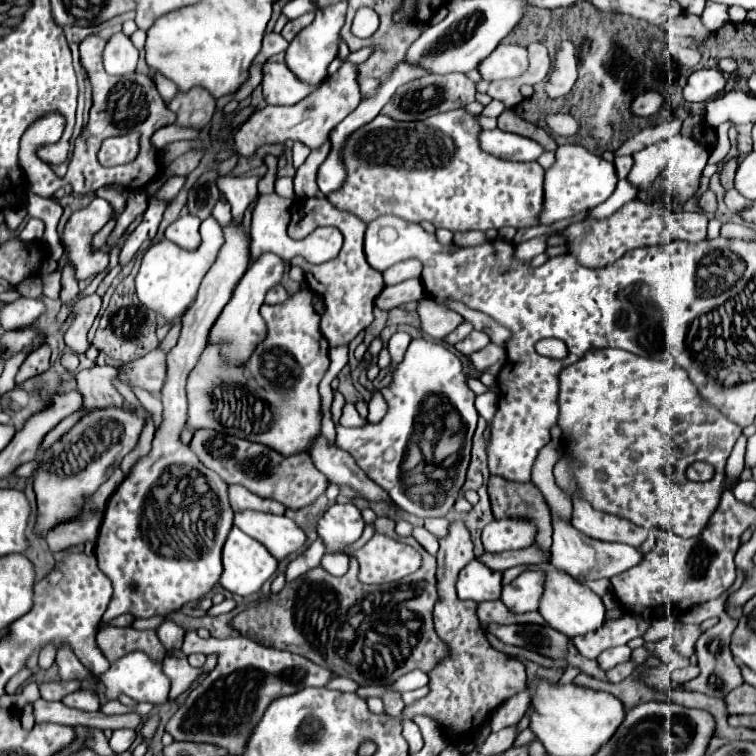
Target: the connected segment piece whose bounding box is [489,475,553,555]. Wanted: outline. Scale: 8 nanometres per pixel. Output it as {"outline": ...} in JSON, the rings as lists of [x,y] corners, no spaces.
{"outline":[[[491,475],[489,479],[489,499],[493,507],[495,519],[525,519],[537,525],[535,545],[545,553],[551,555],[551,515],[549,507],[539,493],[539,489],[527,483],[507,481],[503,477]]]}

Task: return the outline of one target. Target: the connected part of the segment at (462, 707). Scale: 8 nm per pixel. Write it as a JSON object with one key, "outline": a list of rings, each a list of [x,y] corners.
{"outline":[[[451,521],[449,531],[441,537],[441,547],[437,553],[437,587],[439,601],[433,611],[435,631],[447,641],[451,647],[451,655],[443,659],[433,671],[429,671],[429,695],[415,701],[411,707],[403,709],[403,719],[411,719],[413,715],[429,715],[439,721],[443,733],[453,741],[463,735],[463,739],[473,739],[475,731],[491,717],[497,705],[523,691],[527,685],[525,665],[517,659],[511,659],[499,651],[495,651],[485,639],[485,631],[481,631],[479,619],[475,615],[477,603],[459,601],[455,593],[455,583],[459,571],[475,559],[473,555],[473,539],[463,521]]]}

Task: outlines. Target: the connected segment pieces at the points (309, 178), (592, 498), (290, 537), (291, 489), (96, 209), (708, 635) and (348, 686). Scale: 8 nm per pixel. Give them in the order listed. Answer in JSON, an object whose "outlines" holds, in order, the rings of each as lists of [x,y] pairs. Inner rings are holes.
{"outlines":[[[[329,143],[311,151],[311,155],[307,157],[307,161],[299,167],[297,177],[295,177],[295,189],[301,197],[317,197],[319,187],[317,187],[317,169],[321,167],[321,163],[327,159],[329,155]]],[[[591,349],[587,351],[587,355],[583,355],[577,363],[565,367],[559,375],[559,381],[561,381],[561,391],[559,391],[559,427],[563,429],[563,435],[565,435],[565,441],[567,441],[567,451],[573,455],[575,459],[575,479],[577,479],[577,485],[583,493],[583,497],[597,509],[601,511],[607,511],[607,513],[613,513],[613,515],[619,515],[619,517],[627,517],[629,521],[633,521],[635,525],[641,525],[641,527],[647,527],[647,529],[655,529],[655,527],[663,527],[665,531],[669,533],[675,533],[675,535],[681,535],[681,537],[695,537],[701,533],[701,529],[707,525],[711,513],[715,511],[717,503],[719,503],[719,495],[721,491],[725,489],[723,487],[723,479],[725,479],[725,461],[735,445],[735,441],[739,439],[741,435],[741,427],[735,425],[733,421],[725,419],[717,409],[709,407],[697,393],[695,385],[689,381],[687,373],[677,367],[675,363],[669,363],[669,361],[655,361],[655,359],[645,359],[645,357],[639,357],[635,353],[629,353],[629,351],[623,351],[623,349]],[[695,461],[705,461],[709,465],[713,465],[715,469],[715,475],[713,479],[705,481],[705,483],[695,483],[695,481],[689,481],[685,477],[685,469],[695,463]],[[667,465],[675,465],[679,471],[673,471],[673,473],[667,473],[665,467]]],[[[241,511],[241,513],[235,513],[233,523],[243,533],[257,539],[261,545],[265,545],[269,553],[279,561],[297,553],[307,541],[303,529],[285,515]]],[[[213,429],[195,431],[191,449],[197,453],[201,463],[205,467],[213,469],[215,473],[219,473],[219,477],[227,485],[233,485],[233,483],[243,485],[251,493],[255,493],[259,497],[275,499],[295,511],[313,505],[319,499],[319,495],[323,495],[327,491],[327,487],[331,485],[327,475],[317,471],[317,467],[313,465],[313,461],[307,453],[295,453],[295,455],[285,457],[267,445],[237,439],[231,435],[223,435]]],[[[95,197],[89,207],[75,211],[65,227],[63,241],[67,245],[67,259],[75,265],[77,279],[87,279],[103,271],[109,263],[107,253],[91,249],[91,237],[111,219],[111,205],[103,197]]],[[[725,613],[721,615],[721,621],[711,627],[709,631],[705,631],[699,639],[697,639],[697,661],[699,661],[699,675],[687,683],[683,683],[685,689],[689,691],[701,691],[705,695],[711,695],[711,697],[725,697],[727,693],[731,693],[735,687],[739,687],[739,683],[743,683],[741,679],[741,671],[737,667],[737,663],[733,661],[733,655],[731,655],[731,635],[737,627],[737,621],[727,617]]],[[[331,677],[325,687],[327,689],[337,689],[337,691],[355,691],[359,685],[353,683],[351,679],[347,679],[347,677]]]]}

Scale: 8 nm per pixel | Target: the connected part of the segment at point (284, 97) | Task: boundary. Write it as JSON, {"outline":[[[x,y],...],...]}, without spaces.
{"outline":[[[267,61],[263,73],[263,97],[269,105],[295,105],[319,89],[319,85],[303,83],[285,63]]]}

